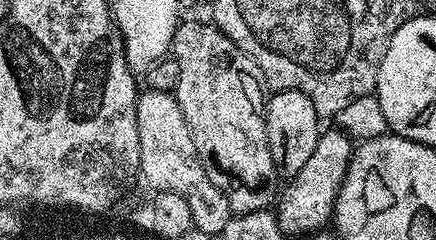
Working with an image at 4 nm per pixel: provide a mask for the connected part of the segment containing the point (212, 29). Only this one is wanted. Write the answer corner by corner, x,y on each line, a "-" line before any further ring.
182,19
175,30
171,60
177,63
177,88
175,95
187,118
187,126
193,135
195,150
207,170
207,178
219,186
227,198
230,213
260,212
274,203
279,192
279,175
268,146
265,125
266,101
261,90
266,87
259,66
238,44
231,42
212,22

